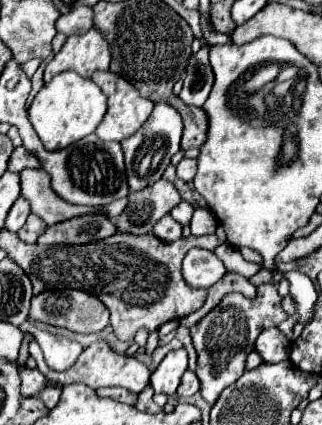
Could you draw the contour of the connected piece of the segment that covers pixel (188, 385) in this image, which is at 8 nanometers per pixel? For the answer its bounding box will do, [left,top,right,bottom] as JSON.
[177,370,199,398]

